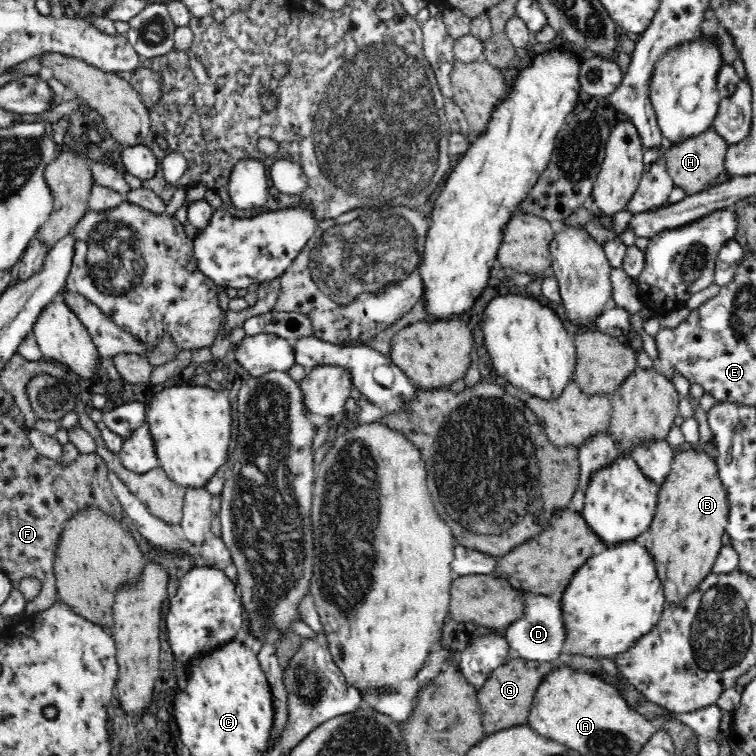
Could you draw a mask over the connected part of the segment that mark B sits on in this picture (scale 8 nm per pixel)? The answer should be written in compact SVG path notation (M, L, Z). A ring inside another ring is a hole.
M686 445L677 450L672 458L672 468L660 484L655 514L646 532L638 541L644 543L658 567L658 577L664 584L667 603L684 600L698 584L713 570L715 556L722 544L722 534L729 524L728 492L722 483L717 468L716 458L707 454L703 447L694 448Z

